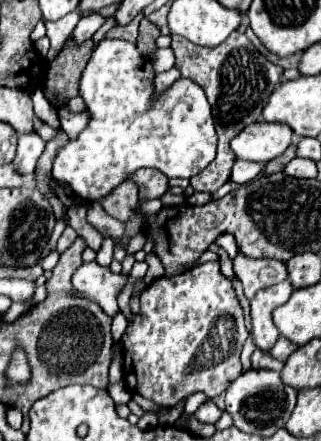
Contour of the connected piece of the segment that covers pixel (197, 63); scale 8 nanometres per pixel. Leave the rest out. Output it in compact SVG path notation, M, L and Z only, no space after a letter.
M232 32L226 42L222 42L216 48L202 48L186 38L172 36L172 46L176 56L176 68L180 70L180 76L200 82L204 88L208 102L212 104L214 122L216 122L216 134L218 134L218 152L212 162L212 166L206 166L196 178L190 178L190 186L196 192L216 192L228 178L230 168L234 164L234 152L230 150L230 140L248 124L260 120L260 112L264 104L268 102L268 96L280 82L284 70L272 62L268 62L246 38L246 34Z

